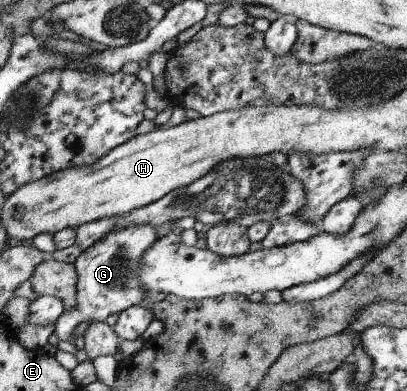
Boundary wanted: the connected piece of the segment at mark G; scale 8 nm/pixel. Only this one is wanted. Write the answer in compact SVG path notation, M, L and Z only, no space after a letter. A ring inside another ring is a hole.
M131 226L125 230L111 230L89 248L80 251L75 258L76 272L75 306L65 310L54 322L54 331L58 340L73 341L73 330L85 320L103 321L111 314L119 314L126 308L139 305L143 299L151 297L151 292L143 290L139 282L138 268L141 268L141 256L147 248L157 242L155 226Z

